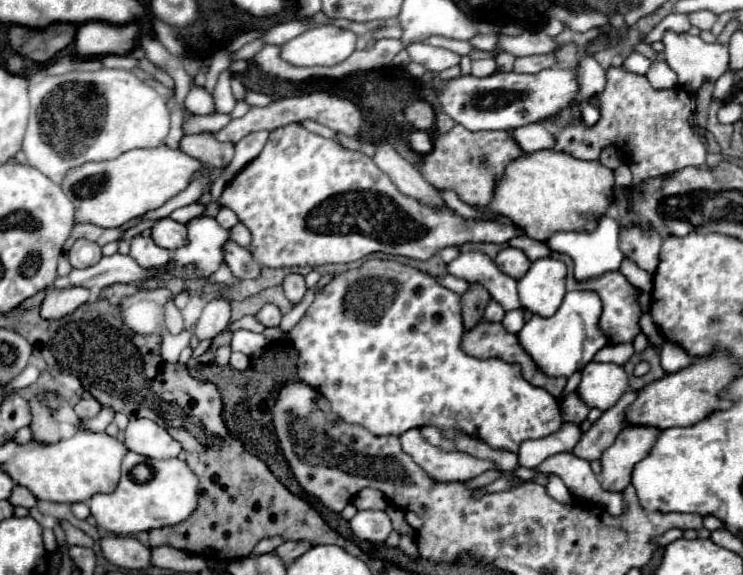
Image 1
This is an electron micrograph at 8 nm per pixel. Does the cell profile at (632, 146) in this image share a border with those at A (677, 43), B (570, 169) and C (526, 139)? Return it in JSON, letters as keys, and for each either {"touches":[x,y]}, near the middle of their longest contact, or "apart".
{"A":{"touches":[686,89]},"B":{"touches":[575,156]},"C":{"touches":[555,139]}}

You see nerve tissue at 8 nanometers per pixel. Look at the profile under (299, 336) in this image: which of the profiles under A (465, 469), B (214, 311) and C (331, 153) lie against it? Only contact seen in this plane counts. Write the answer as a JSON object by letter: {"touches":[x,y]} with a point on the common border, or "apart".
{"A":{"touches":[408,429]},"B":"apart","C":{"touches":[368,256]}}

